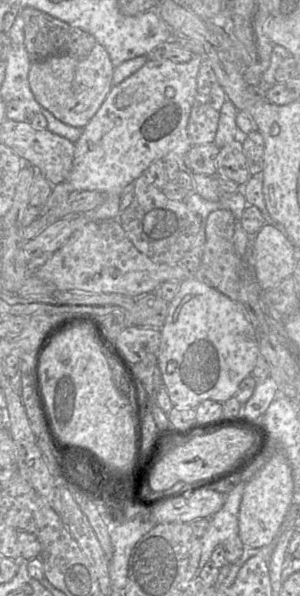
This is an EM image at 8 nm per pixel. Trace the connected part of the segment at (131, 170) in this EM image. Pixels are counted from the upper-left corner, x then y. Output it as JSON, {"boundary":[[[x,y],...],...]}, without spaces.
{"boundary":[[[194,55],[185,63],[148,59],[137,72],[112,86],[99,110],[82,129],[66,181],[73,191],[95,190],[105,195],[104,202],[91,212],[93,219],[117,219],[124,189],[155,160],[175,159],[180,171],[191,176],[194,193],[211,202],[220,199],[218,176],[194,174],[184,163],[191,147],[187,124],[203,58],[203,55]]]}

